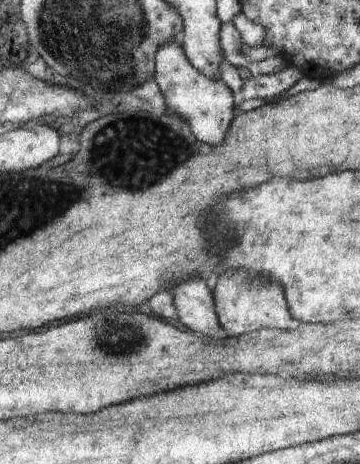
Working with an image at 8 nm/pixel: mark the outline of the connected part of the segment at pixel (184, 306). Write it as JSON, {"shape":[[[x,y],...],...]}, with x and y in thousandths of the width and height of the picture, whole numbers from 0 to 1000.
{"shape":[[[531,597],[531,601],[508,601],[503,610],[492,610],[475,623],[481,636],[481,653],[492,670],[494,688],[536,716],[558,718],[569,726],[622,728],[631,726],[631,713],[614,705],[597,670],[594,634],[586,631],[567,597]]]}

